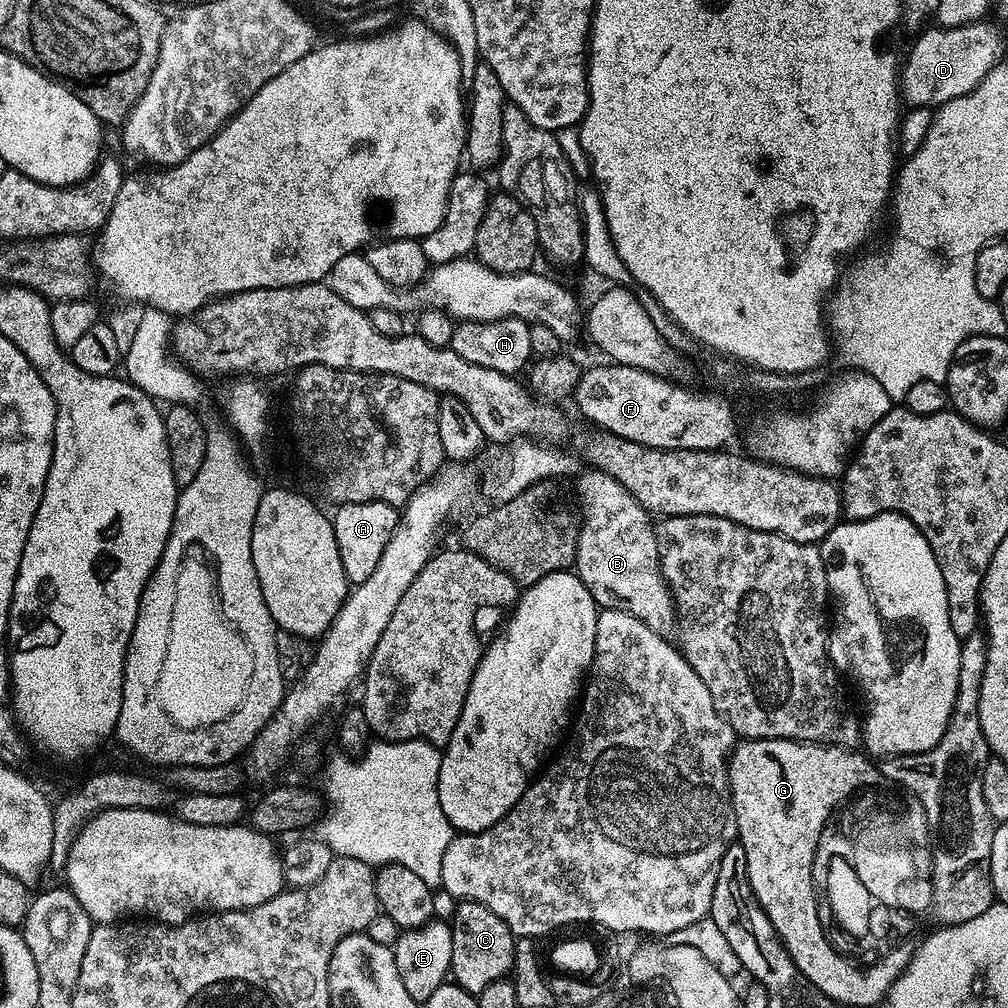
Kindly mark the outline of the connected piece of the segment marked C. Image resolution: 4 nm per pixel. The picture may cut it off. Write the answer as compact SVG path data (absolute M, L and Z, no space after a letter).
M473 900L459 901L450 921L451 969L453 981L472 995L479 995L490 983L511 973L516 938L508 926L488 907Z

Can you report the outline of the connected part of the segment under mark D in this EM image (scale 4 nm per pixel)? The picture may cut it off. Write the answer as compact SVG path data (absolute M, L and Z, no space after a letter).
M973 22L958 28L925 27L912 46L908 62L902 66L903 99L914 108L936 110L941 104L974 91L1005 59L1004 36L988 23Z

